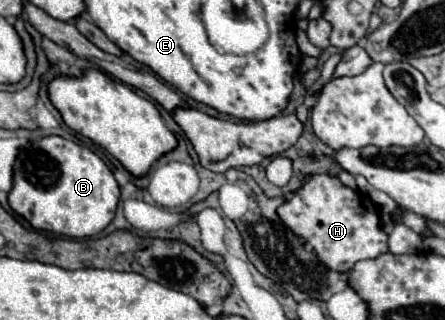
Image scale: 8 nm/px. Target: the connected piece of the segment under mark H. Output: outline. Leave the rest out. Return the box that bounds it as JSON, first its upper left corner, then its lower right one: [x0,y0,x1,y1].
[278,174,388,274]

